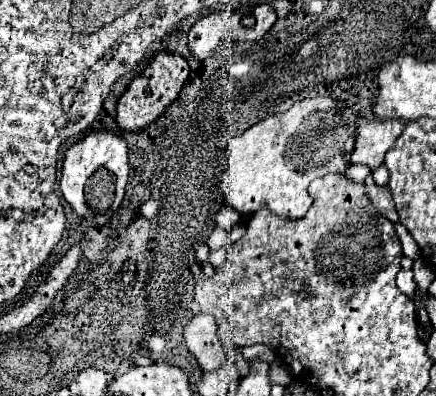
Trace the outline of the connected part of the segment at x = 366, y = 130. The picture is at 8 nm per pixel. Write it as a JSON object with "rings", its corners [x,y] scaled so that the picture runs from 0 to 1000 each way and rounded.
{"rings":[[[860,303],[823,318],[805,409],[865,429],[878,414],[888,379],[906,364],[920,333],[924,313],[915,303]]]}

